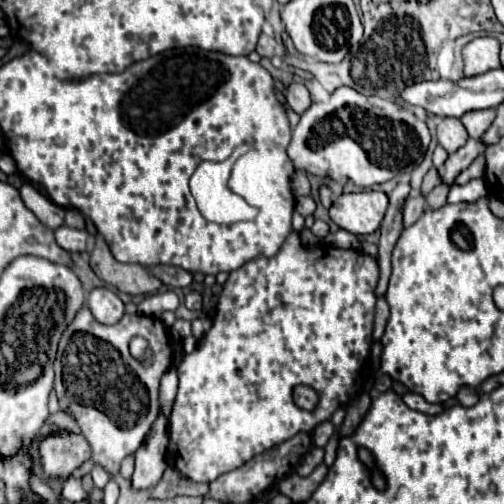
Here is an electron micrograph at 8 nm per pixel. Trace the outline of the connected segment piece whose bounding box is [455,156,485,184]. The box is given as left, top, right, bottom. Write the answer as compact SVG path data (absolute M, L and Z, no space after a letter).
M479 156L479 158L473 160L473 164L471 164L467 170L463 170L463 172L457 176L455 184L467 184L469 180L473 180L473 178L483 178L483 176L485 176L485 158Z

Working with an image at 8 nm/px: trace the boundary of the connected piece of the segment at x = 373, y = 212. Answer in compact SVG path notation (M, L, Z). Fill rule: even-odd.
M359 192L359 194L341 194L333 200L329 208L331 220L357 236L373 234L387 210L385 192Z

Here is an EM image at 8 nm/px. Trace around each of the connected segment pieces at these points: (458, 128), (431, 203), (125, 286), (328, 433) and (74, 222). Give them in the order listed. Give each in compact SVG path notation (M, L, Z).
M443 118L437 124L437 138L439 138L439 144L451 154L459 150L467 142L469 136L459 118Z
M439 184L439 186L435 186L429 194L427 194L427 206L431 208L431 210L437 210L437 208L441 208L445 202L447 202L447 192L449 192L449 186L445 186L445 184Z
M97 234L95 238L95 248L91 252L91 268L103 282L131 296L151 294L161 288L161 280L157 280L145 266L117 262L101 234Z
M330 420L319 424L313 432L313 442L317 447L323 448L335 431L335 426Z
M67 210L67 214L65 214L65 224L71 226L71 228L75 228L75 230L83 230L83 228L85 228L85 218L83 218L83 214L77 212L77 210Z

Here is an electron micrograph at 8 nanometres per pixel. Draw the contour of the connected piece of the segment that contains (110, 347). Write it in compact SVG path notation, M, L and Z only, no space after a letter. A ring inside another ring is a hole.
M83 304L59 340L55 358L55 394L59 406L75 418L91 446L91 458L95 464L105 466L109 474L119 472L121 460L141 446L159 416L159 380L171 366L173 354L169 336L171 330L159 318L125 314L121 322L105 326ZM133 336L143 336L149 342L155 354L151 366L143 366L129 354L129 340Z

